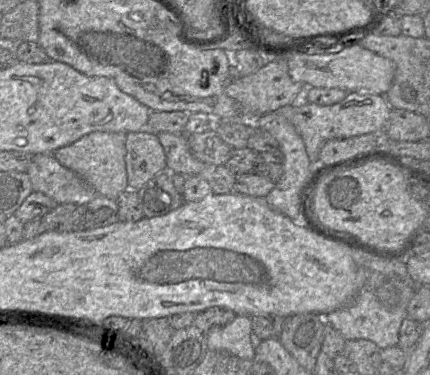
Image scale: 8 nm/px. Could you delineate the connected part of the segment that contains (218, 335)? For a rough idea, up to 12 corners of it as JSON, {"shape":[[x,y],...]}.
{"shape":[[236,315],[206,335],[211,351],[255,358],[251,316]]}

